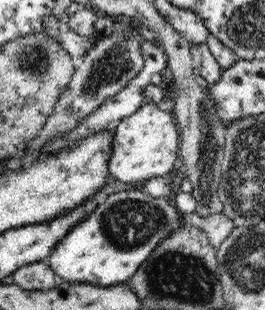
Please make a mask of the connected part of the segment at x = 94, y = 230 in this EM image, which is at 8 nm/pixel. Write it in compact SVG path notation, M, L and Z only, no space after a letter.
M136 189L112 193L104 203L96 204L84 221L66 232L51 248L45 262L70 286L122 285L129 281L156 244L172 230L180 229L183 222L183 216L170 199L147 195Z

